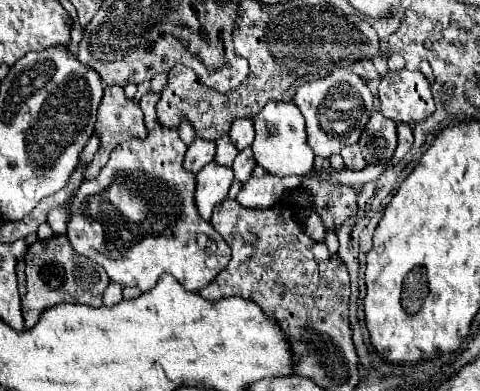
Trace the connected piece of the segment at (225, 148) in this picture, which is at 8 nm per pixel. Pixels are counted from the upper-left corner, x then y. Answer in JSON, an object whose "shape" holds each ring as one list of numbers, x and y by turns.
{"shape":[[223,135,215,141,215,147,217,147,217,155,215,155,215,163,217,165,231,165,235,155,237,155,237,149,233,147,233,143,229,141,229,135]]}

